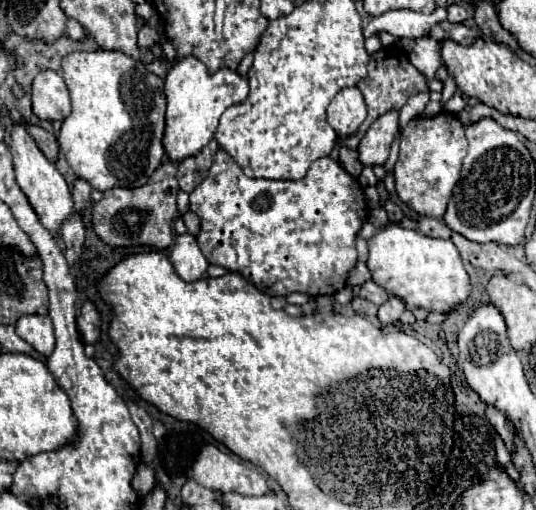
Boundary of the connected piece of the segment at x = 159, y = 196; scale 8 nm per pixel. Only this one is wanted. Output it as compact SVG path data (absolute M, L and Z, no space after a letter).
M173 162L161 164L149 182L141 188L111 188L103 192L103 200L93 204L93 232L109 246L151 246L157 250L167 250L173 242L173 220L177 216L177 168Z

